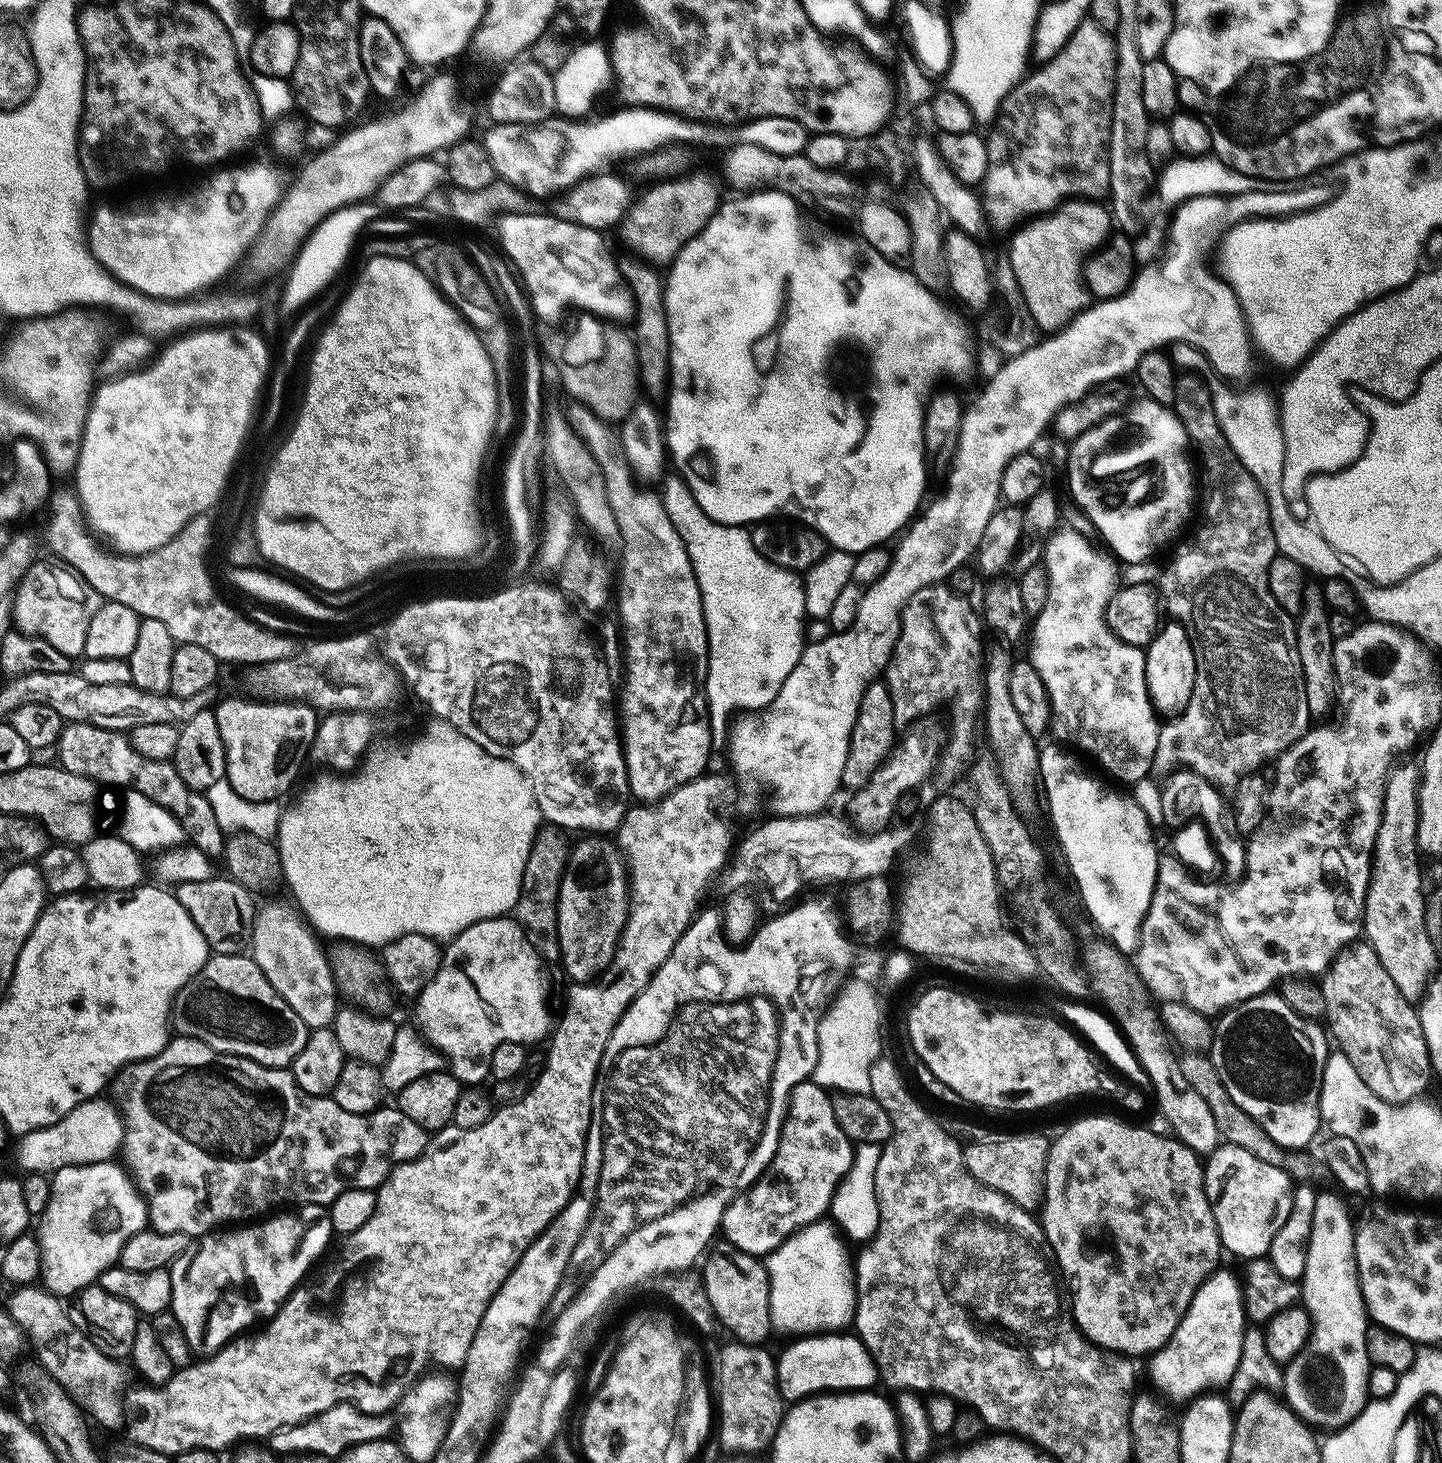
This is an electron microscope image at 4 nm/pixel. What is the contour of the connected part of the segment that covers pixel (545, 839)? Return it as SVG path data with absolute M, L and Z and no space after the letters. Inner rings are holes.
M545 823L537 832L530 858L526 862L526 870L520 887L520 901L514 909L515 919L520 921L524 931L528 933L532 944L545 958L556 958L560 954L560 945L556 939L556 903L560 897L560 883L568 867L570 853L565 829L554 824Z

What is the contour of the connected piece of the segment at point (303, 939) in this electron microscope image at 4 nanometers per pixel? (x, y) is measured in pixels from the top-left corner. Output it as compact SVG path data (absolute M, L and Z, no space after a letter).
M280 906L263 907L252 928L250 955L304 1025L310 1030L326 1028L335 1021L338 1011L336 984L325 951L319 948L313 931L301 922Z

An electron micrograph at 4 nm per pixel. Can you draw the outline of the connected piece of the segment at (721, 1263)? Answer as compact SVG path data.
M731 1246L725 1249L721 1256L709 1255L703 1261L705 1264L702 1279L706 1296L710 1298L714 1314L720 1319L721 1329L725 1333L728 1331L733 1341L755 1346L763 1345L764 1339L774 1332L770 1318L768 1269L749 1252L740 1252Z

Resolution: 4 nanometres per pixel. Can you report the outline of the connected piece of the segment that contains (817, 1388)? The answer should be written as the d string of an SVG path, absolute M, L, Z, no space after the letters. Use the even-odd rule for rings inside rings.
M850 1332L819 1333L795 1339L776 1361L780 1396L790 1404L823 1392L870 1390L879 1381L871 1354L860 1338Z

